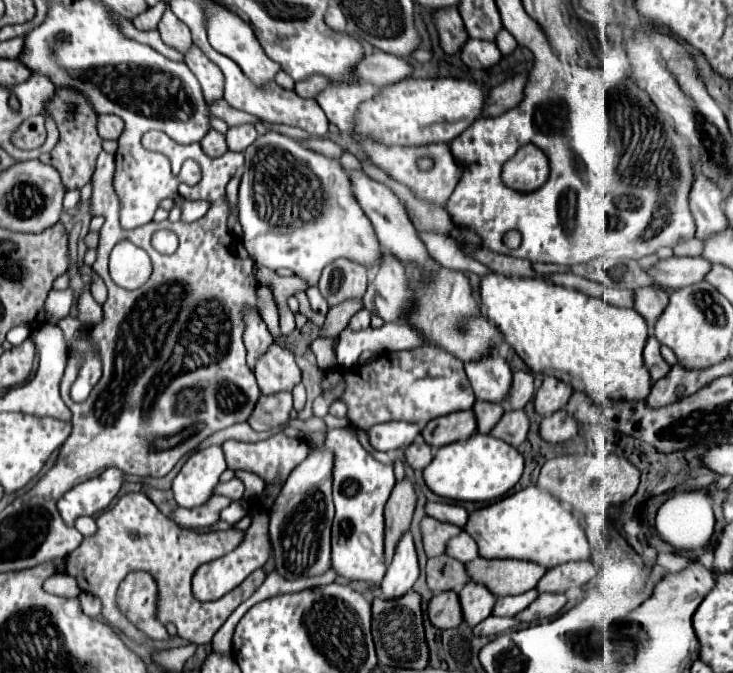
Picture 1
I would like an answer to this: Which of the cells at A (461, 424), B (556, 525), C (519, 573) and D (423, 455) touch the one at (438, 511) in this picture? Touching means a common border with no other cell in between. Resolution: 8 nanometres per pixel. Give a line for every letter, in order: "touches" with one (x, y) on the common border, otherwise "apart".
A: apart
B: touches (466, 522)
C: apart
D: apart

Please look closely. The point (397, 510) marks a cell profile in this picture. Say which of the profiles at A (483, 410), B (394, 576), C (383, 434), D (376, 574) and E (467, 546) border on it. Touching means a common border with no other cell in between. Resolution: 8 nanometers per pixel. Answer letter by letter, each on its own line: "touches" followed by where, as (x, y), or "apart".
A: apart
B: touches (396, 545)
C: apart
D: touches (384, 523)
E: apart

